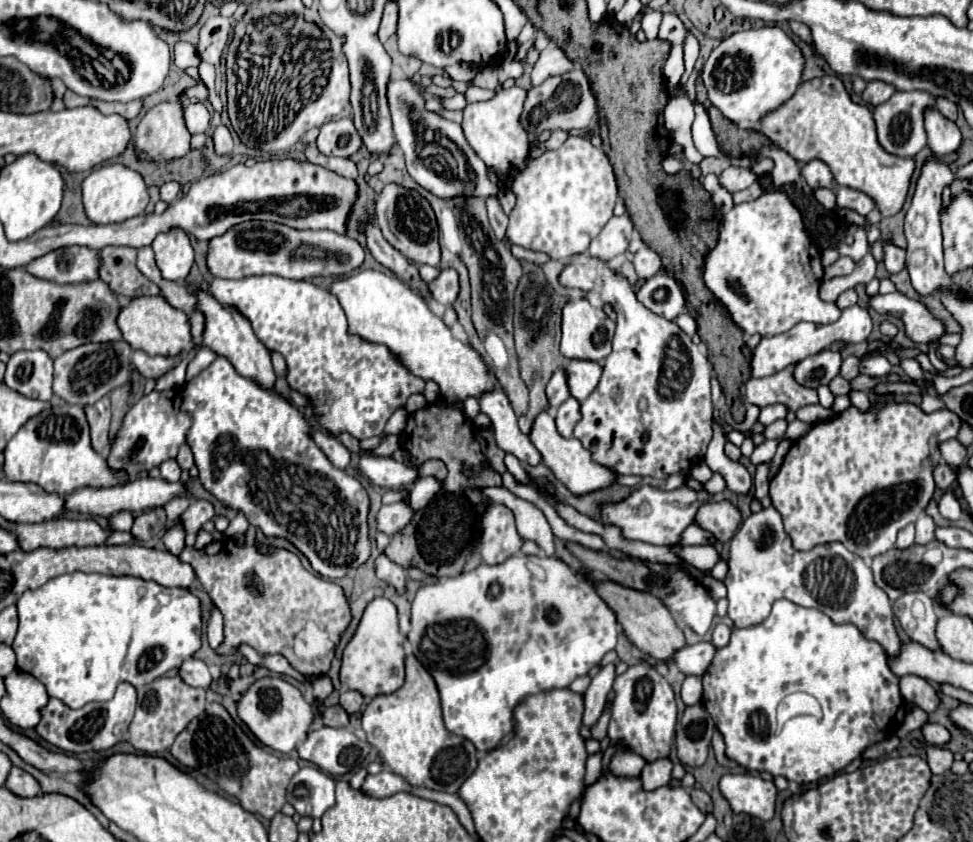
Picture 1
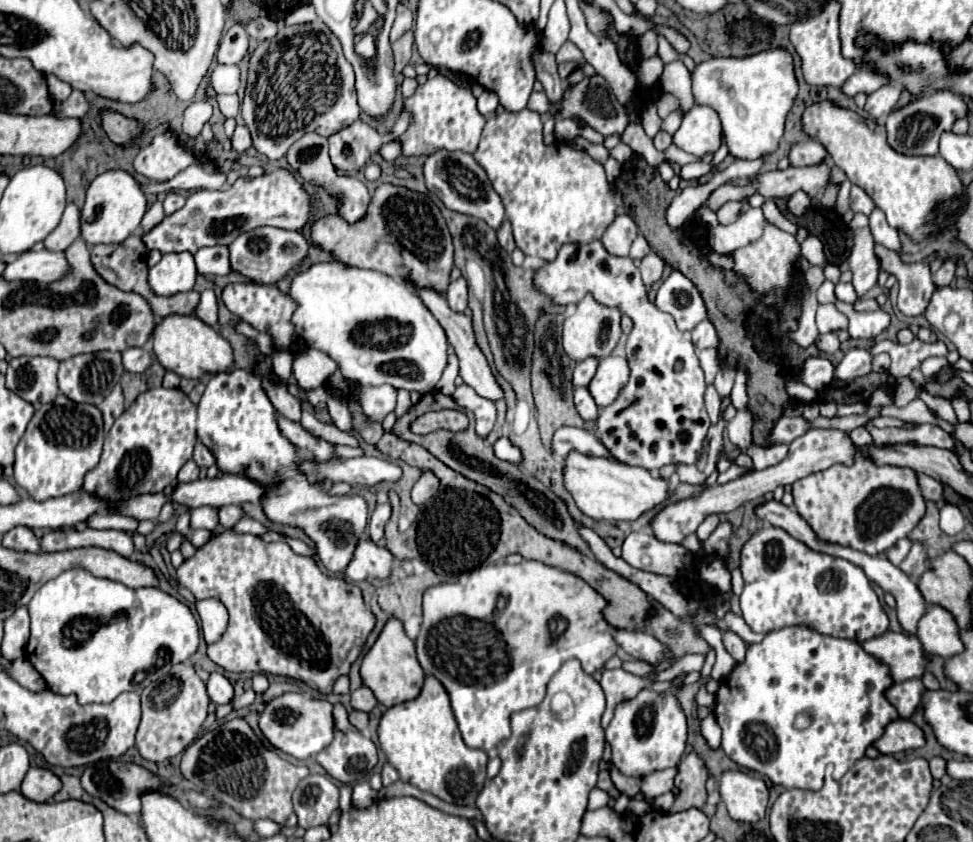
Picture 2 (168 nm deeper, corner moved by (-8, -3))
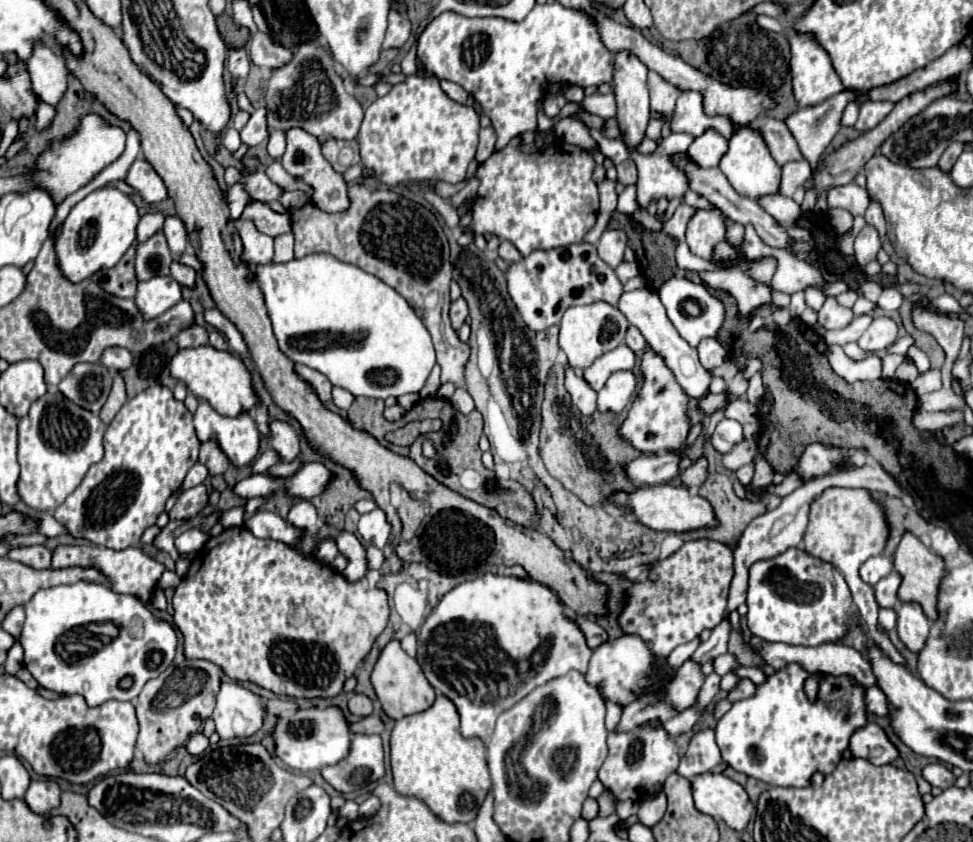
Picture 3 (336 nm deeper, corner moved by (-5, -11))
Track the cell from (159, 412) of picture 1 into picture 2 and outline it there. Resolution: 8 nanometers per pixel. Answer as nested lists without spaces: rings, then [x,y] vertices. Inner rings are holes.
[[[151,388],[115,420],[107,438],[101,462],[83,478],[81,490],[101,498],[109,506],[127,502],[141,494],[159,494],[175,478],[181,466],[191,460],[197,442],[197,406],[179,388]]]

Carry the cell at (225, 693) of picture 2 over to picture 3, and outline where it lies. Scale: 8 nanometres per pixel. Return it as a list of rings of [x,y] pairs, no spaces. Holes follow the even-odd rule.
[[[222,682],[212,720],[220,738],[242,738],[260,730],[264,710],[260,698],[236,682]]]

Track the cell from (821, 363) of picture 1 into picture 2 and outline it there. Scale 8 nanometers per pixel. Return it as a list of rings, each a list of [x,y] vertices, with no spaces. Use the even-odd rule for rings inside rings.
[[[853,348],[844,355],[839,366],[835,368],[835,378],[837,380],[855,380],[871,372],[871,360],[873,356],[869,350],[863,348]]]

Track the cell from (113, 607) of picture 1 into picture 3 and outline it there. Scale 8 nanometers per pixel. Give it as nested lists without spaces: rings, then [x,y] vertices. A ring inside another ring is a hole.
[[[80,580],[76,584],[38,590],[24,606],[24,612],[26,622],[20,634],[20,642],[24,646],[24,666],[28,668],[28,672],[40,686],[54,690],[60,696],[84,696],[88,706],[100,706],[108,700],[134,700],[144,684],[152,678],[158,678],[160,672],[164,672],[176,658],[178,630],[170,622],[158,620],[138,596],[118,594],[104,584],[90,584]],[[104,622],[112,622],[118,628],[116,638],[108,638],[88,630],[90,624]]]

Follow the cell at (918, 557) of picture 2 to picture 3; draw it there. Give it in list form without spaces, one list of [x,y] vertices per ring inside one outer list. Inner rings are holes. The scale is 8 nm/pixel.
[[[898,572],[888,574],[886,578],[882,578],[874,590],[876,590],[876,602],[882,608],[894,608],[898,602],[898,588],[902,584],[902,576]]]

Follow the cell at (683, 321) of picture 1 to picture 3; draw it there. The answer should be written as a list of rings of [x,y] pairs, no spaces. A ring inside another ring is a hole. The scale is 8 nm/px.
[[[704,338],[700,344],[698,344],[698,356],[700,356],[700,362],[704,368],[712,370],[712,368],[718,368],[724,358],[726,358],[726,350],[722,348],[722,344],[716,340],[716,338]]]

